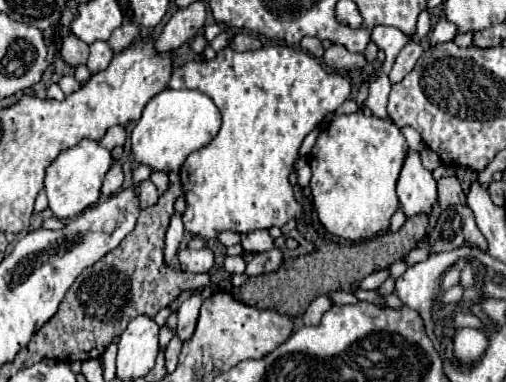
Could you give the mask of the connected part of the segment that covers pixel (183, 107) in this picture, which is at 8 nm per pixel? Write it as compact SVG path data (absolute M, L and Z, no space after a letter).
M166 89L154 95L142 111L142 117L134 125L130 133L132 141L132 157L148 165L152 171L166 171L178 173L186 157L202 145L208 145L214 139L222 125L220 111L202 91L188 91L188 89Z

